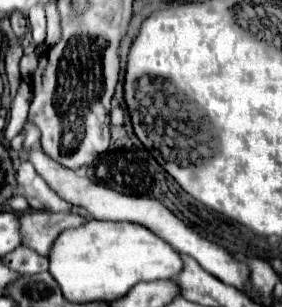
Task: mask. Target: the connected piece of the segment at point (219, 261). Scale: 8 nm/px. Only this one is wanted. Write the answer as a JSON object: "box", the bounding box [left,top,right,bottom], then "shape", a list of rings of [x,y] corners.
{"box":[28,149,248,291],"shape":[[[42,149],[30,151],[28,157],[30,157],[32,165],[36,167],[36,171],[50,183],[50,187],[60,193],[60,197],[64,197],[66,201],[70,201],[74,207],[82,207],[86,213],[90,213],[90,217],[94,217],[94,219],[110,219],[110,221],[132,221],[132,223],[140,223],[140,225],[148,227],[150,231],[154,231],[158,237],[162,237],[166,243],[170,243],[176,251],[194,257],[208,273],[212,273],[220,281],[224,281],[228,285],[234,285],[240,291],[242,291],[244,283],[248,281],[248,267],[244,263],[238,263],[220,245],[210,243],[208,239],[202,239],[196,231],[192,231],[190,227],[186,227],[172,211],[168,211],[160,201],[146,199],[146,197],[130,197],[130,195],[124,195],[124,193],[118,193],[118,191],[100,187],[100,185],[96,185],[96,183],[92,183],[92,181],[84,179],[84,177],[78,177],[74,171],[68,171],[62,165],[54,163],[50,157],[46,157],[46,153]]]}

